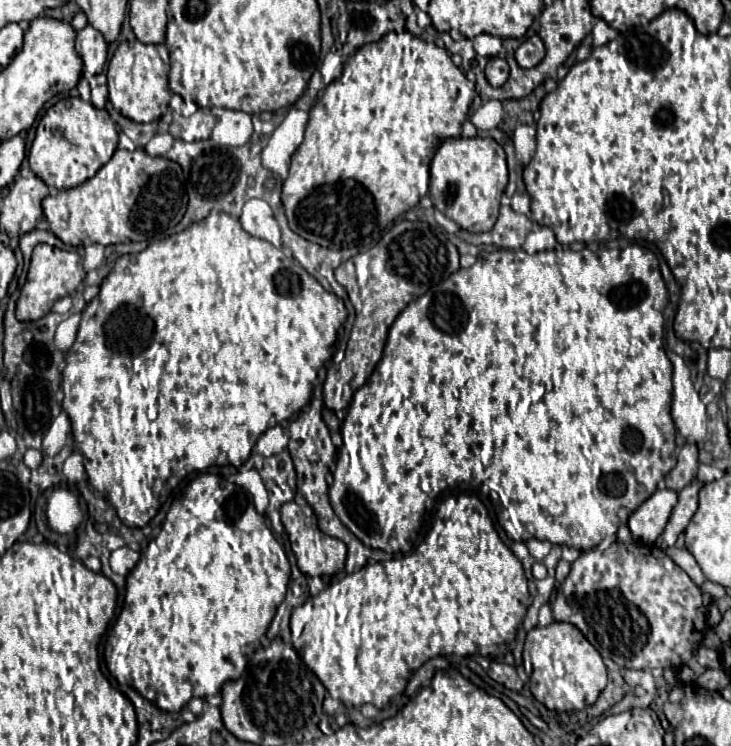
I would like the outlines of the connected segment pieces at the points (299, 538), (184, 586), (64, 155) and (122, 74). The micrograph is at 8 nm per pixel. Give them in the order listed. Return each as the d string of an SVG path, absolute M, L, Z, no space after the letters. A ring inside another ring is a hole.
M297 500L283 504L281 522L283 522L283 526L285 526L287 534L289 534L291 550L295 552L299 570L303 574L309 574L309 576L331 576L331 574L335 574L335 572L345 568L345 556L347 556L345 542L341 542L339 538L327 536L327 534L323 534L319 530L317 518L315 518L315 514L313 514L309 504L297 502Z
M199 474L183 496L171 504L161 532L141 548L141 560L127 576L123 610L104 651L118 689L131 686L165 712L179 712L193 696L219 694L225 682L241 676L249 658L261 646L259 638L267 632L277 606L285 598L289 574L285 550L275 540L265 518L253 508L249 492L219 474Z
M69 98L69 102L61 100L43 114L37 126L29 150L29 166L47 186L67 190L95 176L95 172L113 156L117 142L117 128L105 110L99 110L81 98Z
M123 40L115 50L107 69L108 99L111 100L113 108L125 118L139 124L159 120L167 112L171 98L168 84L169 62L169 50L163 44Z

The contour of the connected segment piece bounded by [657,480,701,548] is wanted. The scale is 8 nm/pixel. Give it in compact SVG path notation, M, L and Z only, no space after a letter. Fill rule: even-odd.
M691 482L689 486L685 486L681 492L679 492L679 502L675 504L671 516L669 516L669 524L665 526L665 532L659 536L657 540L657 546L659 548L669 548L675 544L677 536L687 528L691 516L695 514L697 510L697 494L699 494L699 488L701 488L701 482Z

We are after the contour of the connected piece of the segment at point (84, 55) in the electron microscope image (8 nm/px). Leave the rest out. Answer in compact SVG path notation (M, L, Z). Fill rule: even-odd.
M85 26L83 30L77 32L75 38L75 50L83 60L83 72L85 74L101 74L105 60L107 60L107 42L101 36L101 32L97 32L91 26Z

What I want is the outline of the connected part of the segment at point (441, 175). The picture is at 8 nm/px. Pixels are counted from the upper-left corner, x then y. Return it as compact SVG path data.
M449 138L431 160L429 196L433 206L467 232L489 232L493 228L505 186L505 152L493 138Z

